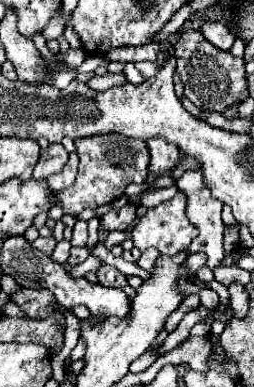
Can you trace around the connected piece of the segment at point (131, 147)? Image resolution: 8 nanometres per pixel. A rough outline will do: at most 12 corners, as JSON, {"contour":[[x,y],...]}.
{"contour":[[119,135],[75,141],[77,179],[57,193],[69,215],[143,183],[147,145]]}

